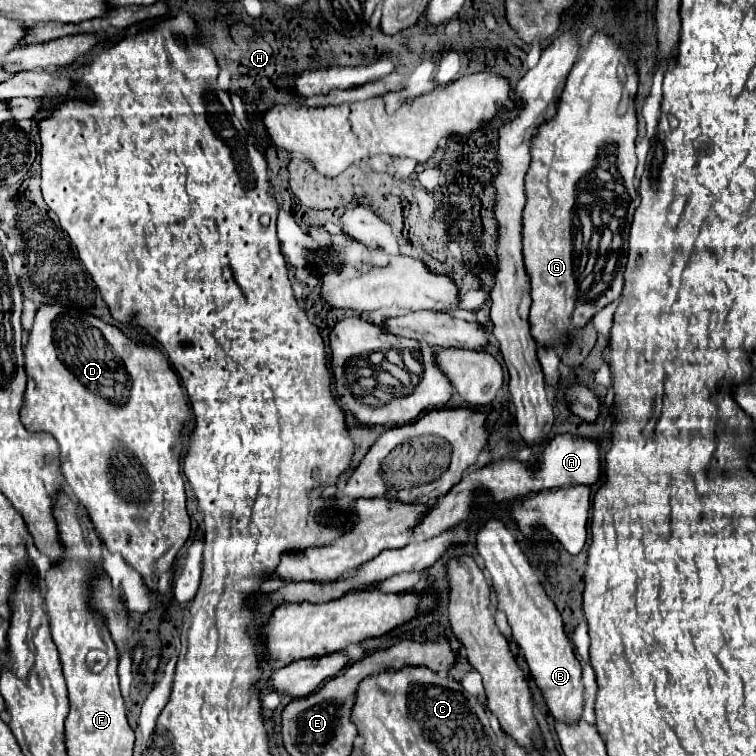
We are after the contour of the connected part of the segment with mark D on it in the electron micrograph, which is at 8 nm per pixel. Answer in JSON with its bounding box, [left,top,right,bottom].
[20,304,192,592]

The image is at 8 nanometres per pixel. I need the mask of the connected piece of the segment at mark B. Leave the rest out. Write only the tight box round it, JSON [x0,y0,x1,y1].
[478,516,584,722]

